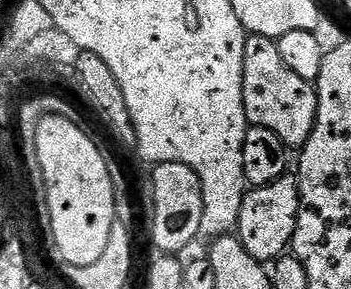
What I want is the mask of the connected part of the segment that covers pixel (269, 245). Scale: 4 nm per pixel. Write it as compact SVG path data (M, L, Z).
M286 176L275 180L270 186L250 189L243 200L236 237L241 239L243 248L247 248L247 252L251 252L257 262L272 264L290 249L300 207L301 197L296 177Z

